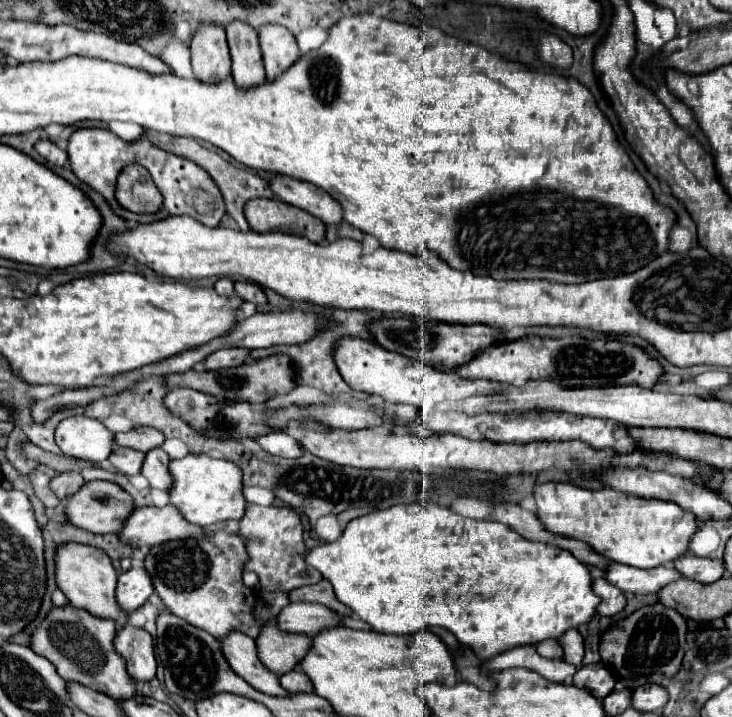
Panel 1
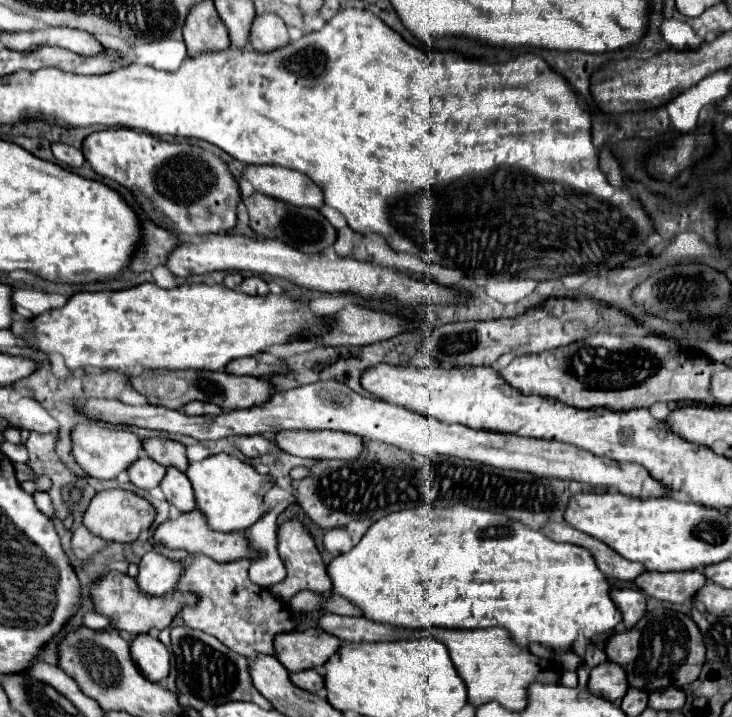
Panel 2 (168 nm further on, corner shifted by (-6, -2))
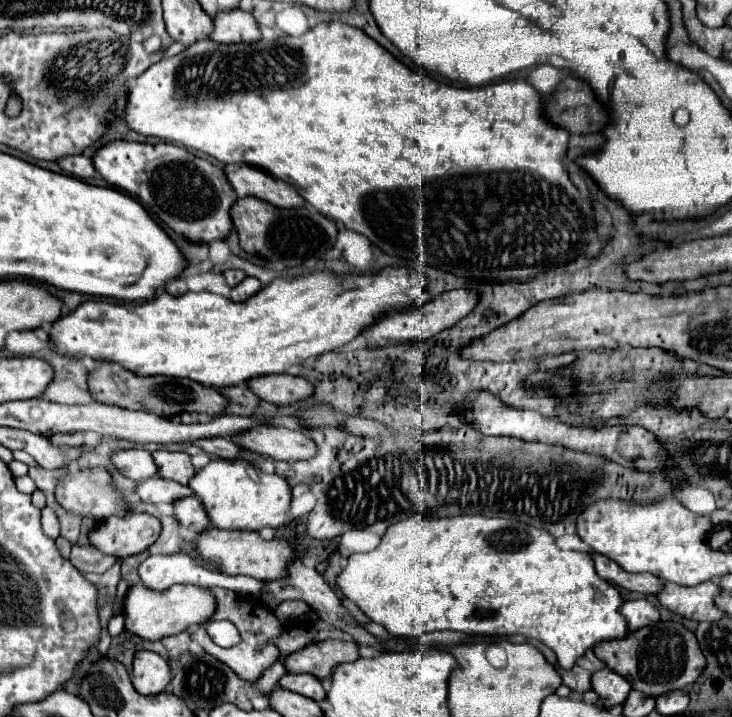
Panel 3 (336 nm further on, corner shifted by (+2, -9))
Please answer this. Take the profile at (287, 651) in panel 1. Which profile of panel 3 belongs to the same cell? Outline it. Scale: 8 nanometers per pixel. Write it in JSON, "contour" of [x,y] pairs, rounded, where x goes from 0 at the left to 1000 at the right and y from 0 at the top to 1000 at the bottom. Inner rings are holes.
{"contour":[[[436,894],[414,902],[389,916],[389,930],[395,939],[422,939],[433,947],[452,941],[460,925],[485,922],[490,916],[485,894]]]}

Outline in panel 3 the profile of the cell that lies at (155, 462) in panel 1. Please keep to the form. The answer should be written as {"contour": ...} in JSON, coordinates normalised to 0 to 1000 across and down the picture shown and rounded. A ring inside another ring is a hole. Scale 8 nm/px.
{"contour":[[[258,690],[253,696],[242,696],[242,702],[236,702],[236,713],[239,713],[245,732],[250,732],[255,741],[275,743],[277,738],[286,735],[283,715],[266,690]]]}

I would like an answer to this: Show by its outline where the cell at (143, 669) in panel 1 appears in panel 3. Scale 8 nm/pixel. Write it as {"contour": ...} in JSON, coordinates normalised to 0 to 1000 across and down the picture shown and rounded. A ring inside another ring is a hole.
{"contour":[[[187,908],[179,947],[193,969],[214,969],[234,950],[234,936],[220,914],[209,908]]]}

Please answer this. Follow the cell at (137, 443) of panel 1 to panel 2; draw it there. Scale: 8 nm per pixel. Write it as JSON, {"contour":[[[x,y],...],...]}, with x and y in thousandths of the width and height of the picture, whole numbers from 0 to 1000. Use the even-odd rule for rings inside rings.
{"contour":[[[204,611],[195,614],[198,630],[204,639],[217,644],[220,650],[239,650],[242,656],[253,658],[258,650],[253,622],[239,614],[223,614],[223,611]]]}

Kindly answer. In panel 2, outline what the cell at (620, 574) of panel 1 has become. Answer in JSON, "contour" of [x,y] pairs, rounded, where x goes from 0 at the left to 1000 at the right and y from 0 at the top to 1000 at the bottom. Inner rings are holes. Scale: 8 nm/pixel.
{"contour":[[[955,795],[947,798],[881,798],[867,815],[887,831],[919,842],[947,840],[949,828],[966,812],[963,801]]]}

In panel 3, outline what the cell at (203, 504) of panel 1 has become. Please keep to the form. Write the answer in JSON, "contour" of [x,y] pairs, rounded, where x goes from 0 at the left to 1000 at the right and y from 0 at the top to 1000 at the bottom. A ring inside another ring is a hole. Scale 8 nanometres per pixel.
{"contour":[[[286,643],[277,654],[272,654],[258,671],[264,688],[275,696],[283,721],[291,735],[310,741],[354,741],[357,735],[384,735],[395,729],[392,710],[398,702],[398,682],[392,671],[376,660],[362,662],[354,660],[354,671],[348,674],[337,662],[337,643]]]}

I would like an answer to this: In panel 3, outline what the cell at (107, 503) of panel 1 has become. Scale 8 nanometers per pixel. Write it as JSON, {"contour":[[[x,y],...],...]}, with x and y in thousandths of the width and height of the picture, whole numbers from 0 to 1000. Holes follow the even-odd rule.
{"contour":[[[173,713],[168,721],[154,718],[154,724],[133,729],[133,735],[122,741],[122,757],[138,771],[168,780],[198,768],[206,757],[212,757],[217,741],[220,729],[214,721],[204,715]]]}

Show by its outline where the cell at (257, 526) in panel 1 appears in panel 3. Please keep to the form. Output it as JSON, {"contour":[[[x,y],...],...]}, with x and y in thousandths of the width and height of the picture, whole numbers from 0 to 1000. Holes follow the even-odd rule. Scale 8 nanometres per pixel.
{"contour":[[[398,780],[398,782],[395,782],[395,788],[392,788],[392,802],[384,805],[384,808],[370,810],[370,813],[367,813],[367,827],[373,830],[373,833],[365,835],[365,847],[367,847],[367,849],[376,849],[376,841],[384,841],[384,838],[389,838],[389,835],[411,835],[411,838],[417,838],[419,844],[425,844],[425,847],[436,855],[439,863],[444,863],[447,869],[452,869],[452,872],[469,877],[469,880],[477,883],[488,897],[499,897],[499,900],[507,900],[507,902],[523,908],[523,905],[518,902],[515,888],[510,888],[507,883],[501,883],[493,872],[488,872],[488,869],[471,855],[471,849],[466,847],[463,833],[452,824],[452,819],[441,810],[441,805],[439,805],[430,794],[417,791],[411,780]]]}

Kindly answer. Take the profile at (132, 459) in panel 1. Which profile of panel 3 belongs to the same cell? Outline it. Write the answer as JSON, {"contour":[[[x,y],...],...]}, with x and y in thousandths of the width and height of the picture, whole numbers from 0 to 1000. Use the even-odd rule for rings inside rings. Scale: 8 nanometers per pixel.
{"contour":[[[209,665],[209,668],[198,668],[198,674],[187,674],[184,688],[190,690],[193,699],[201,702],[236,702],[245,693],[264,690],[258,679],[250,679],[245,674],[220,665]]]}

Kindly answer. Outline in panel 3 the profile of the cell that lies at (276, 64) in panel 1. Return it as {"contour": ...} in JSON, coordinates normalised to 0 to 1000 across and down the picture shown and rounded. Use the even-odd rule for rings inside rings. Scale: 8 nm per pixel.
{"contour":[[[329,13],[321,15],[305,15],[291,29],[294,40],[288,54],[296,60],[348,60],[357,54],[357,40],[351,26],[343,18],[335,18]]]}

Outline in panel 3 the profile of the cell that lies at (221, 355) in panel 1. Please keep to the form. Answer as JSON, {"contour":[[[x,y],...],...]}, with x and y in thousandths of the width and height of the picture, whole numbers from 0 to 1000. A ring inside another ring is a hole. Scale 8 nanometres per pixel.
{"contour":[[[359,523],[357,529],[340,529],[340,543],[370,562],[378,565],[395,565],[406,562],[408,556],[417,556],[419,551],[428,548],[428,537],[403,523]]]}

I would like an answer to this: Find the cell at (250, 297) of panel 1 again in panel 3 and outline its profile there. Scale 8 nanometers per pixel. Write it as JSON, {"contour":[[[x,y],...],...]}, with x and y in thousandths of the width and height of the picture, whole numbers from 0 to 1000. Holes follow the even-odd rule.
{"contour":[[[335,386],[324,400],[316,403],[316,417],[318,420],[335,420],[343,411],[348,411],[357,403],[357,395],[348,386]]]}

